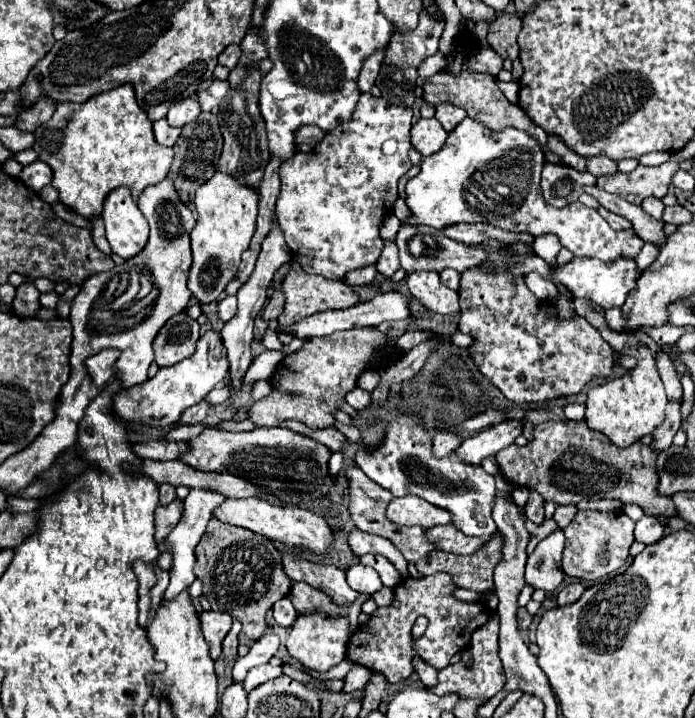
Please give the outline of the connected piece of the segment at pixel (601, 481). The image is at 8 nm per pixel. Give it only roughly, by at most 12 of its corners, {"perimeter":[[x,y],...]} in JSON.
{"perimeter":[[544,422],[496,452],[544,500],[616,498],[676,516],[658,452],[620,450],[584,422]]}

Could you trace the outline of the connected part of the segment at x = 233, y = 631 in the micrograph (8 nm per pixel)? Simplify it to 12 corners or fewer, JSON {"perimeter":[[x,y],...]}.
{"perimeter":[[234,618],[224,638],[224,656],[236,658],[240,622]]}

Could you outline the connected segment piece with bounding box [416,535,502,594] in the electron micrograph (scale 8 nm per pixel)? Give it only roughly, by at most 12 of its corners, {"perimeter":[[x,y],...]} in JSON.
{"perimeter":[[494,535],[472,556],[430,552],[416,562],[422,576],[448,572],[458,588],[486,594],[502,558]]}

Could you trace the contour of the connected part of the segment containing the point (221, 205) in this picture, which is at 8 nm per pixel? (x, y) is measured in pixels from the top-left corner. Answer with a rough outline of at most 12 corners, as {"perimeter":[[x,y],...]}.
{"perimeter":[[216,172],[196,190],[188,290],[216,302],[256,230],[258,192]]}

